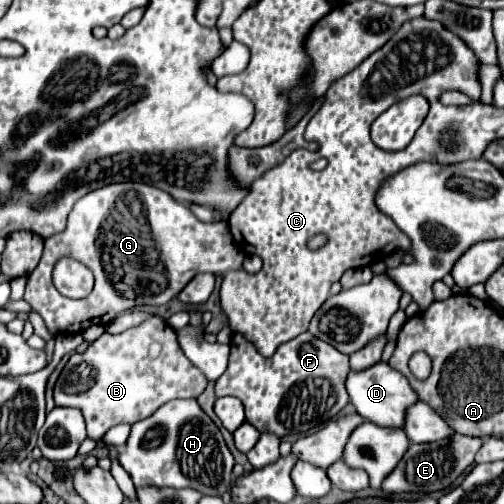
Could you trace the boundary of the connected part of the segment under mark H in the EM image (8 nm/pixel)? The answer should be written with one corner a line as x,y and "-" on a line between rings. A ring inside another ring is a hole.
178,398
170,400
166,406
158,408
146,420
132,424
130,438
126,442
126,450
118,454
118,462
130,474
136,488
158,486
158,488
194,488
208,496
224,496
232,484
232,466
234,458
218,430
218,426
210,420
210,416
200,408
196,398

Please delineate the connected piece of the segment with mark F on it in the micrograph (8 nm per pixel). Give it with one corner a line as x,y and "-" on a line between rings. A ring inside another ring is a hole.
236,332
230,340
228,368
216,380
214,394
216,398
240,398
246,410
246,422
250,422
258,432
284,438
286,434
310,432
312,428
334,418
350,402
346,392
348,372
348,356
340,354
310,332
282,344
272,358
260,356
256,346

